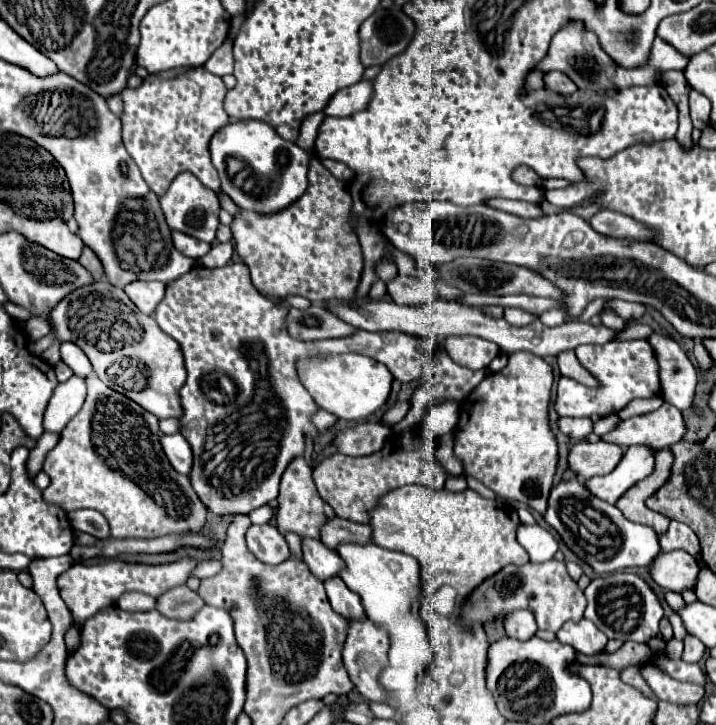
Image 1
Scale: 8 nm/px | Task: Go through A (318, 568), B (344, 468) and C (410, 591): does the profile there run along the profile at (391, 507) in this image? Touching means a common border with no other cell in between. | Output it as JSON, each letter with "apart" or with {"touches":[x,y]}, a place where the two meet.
{"A":"apart","B":{"touches":[400,487]},"C":{"touches":[406,554]}}

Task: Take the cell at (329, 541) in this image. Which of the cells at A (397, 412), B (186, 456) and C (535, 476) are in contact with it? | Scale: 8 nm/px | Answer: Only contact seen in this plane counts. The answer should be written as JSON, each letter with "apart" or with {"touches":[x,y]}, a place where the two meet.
{"A":"apart","B":"apart","C":"apart"}

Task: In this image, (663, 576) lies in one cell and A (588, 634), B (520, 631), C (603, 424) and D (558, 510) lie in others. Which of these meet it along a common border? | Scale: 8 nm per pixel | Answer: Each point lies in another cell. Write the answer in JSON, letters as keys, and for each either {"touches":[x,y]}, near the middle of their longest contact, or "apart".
{"A":"apart","B":"apart","C":"apart","D":{"touches":[655,558]}}

